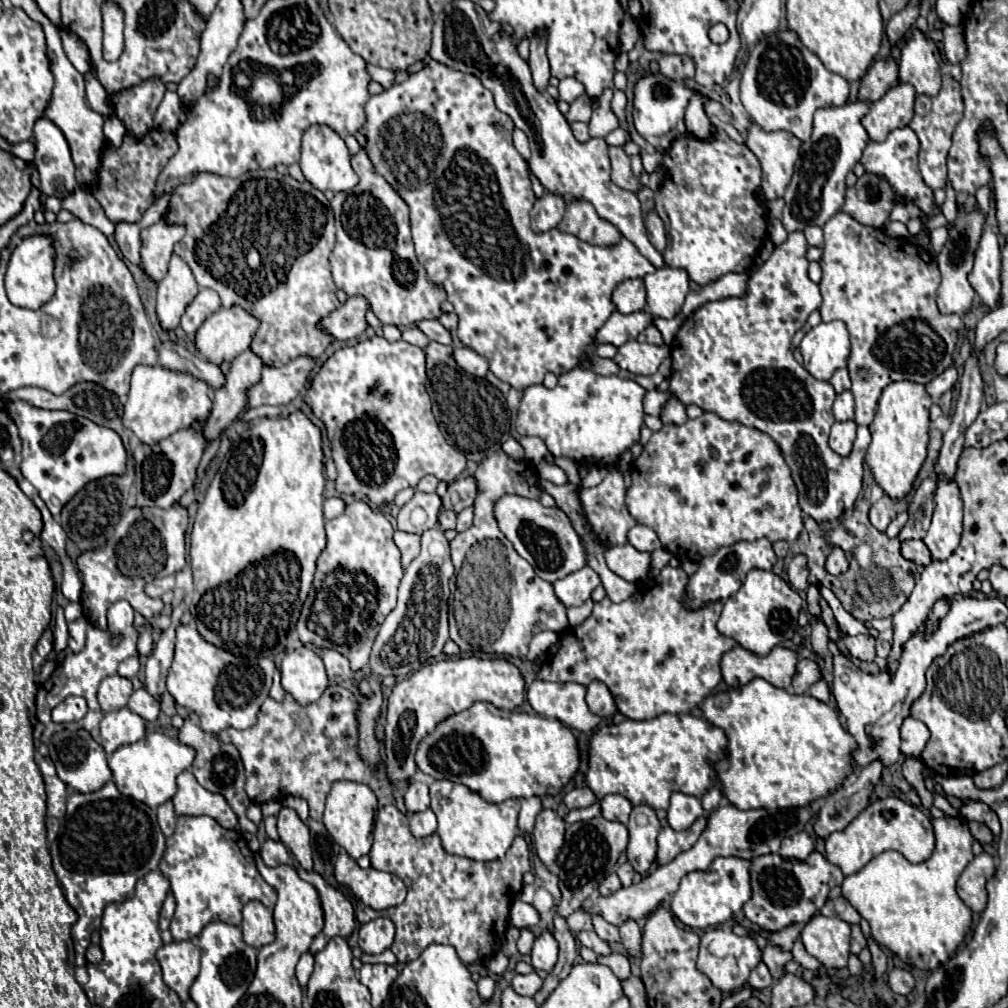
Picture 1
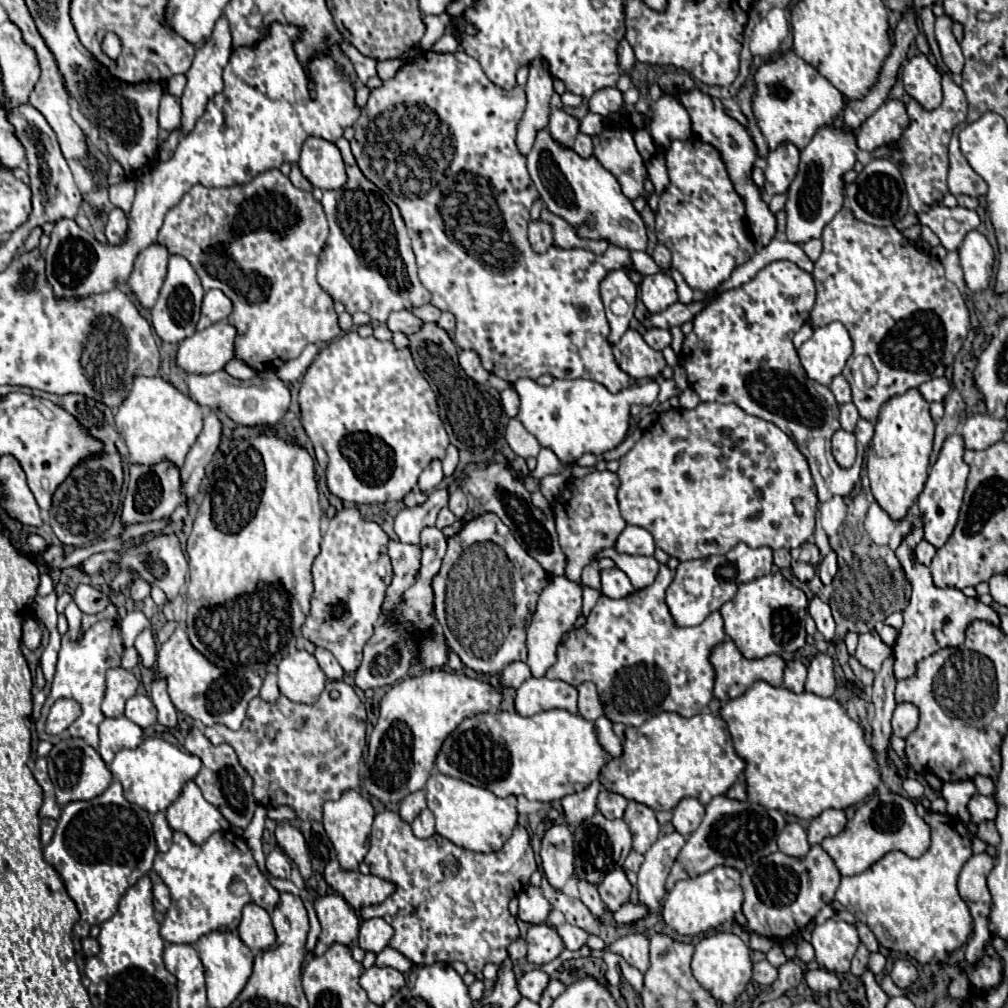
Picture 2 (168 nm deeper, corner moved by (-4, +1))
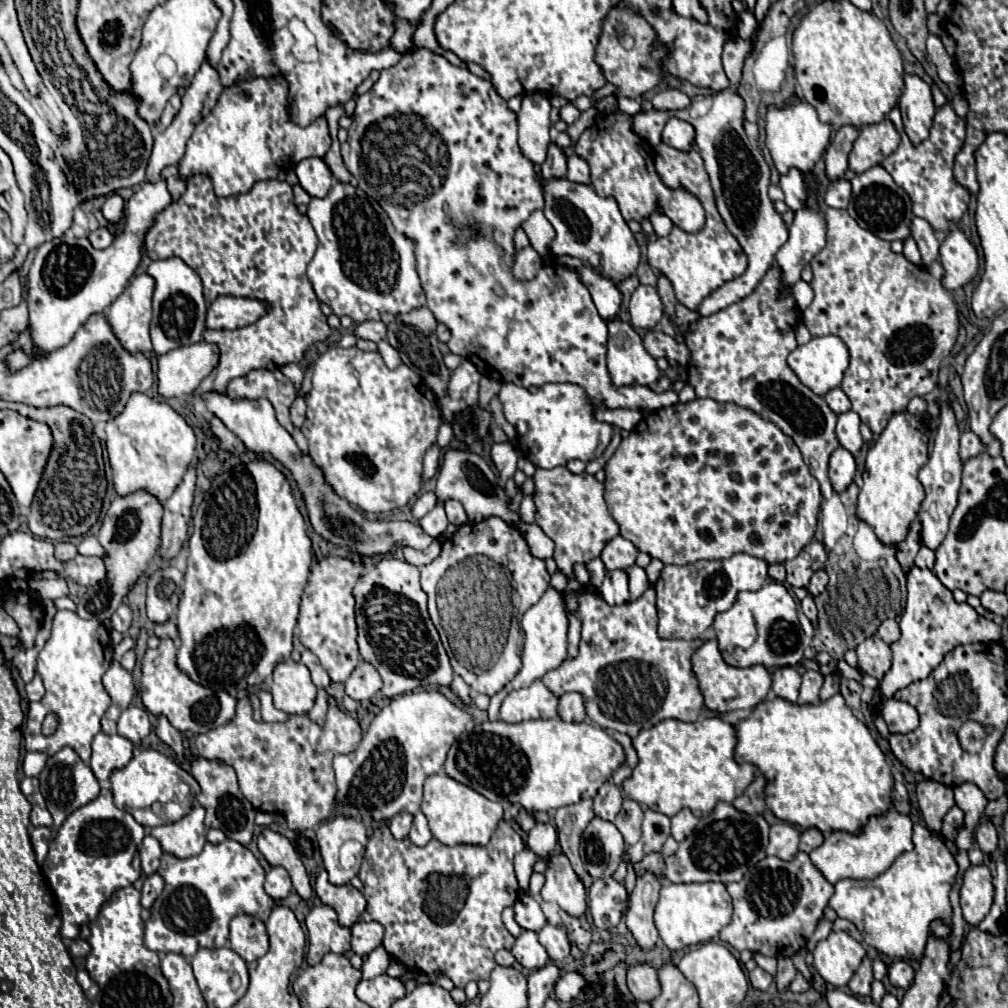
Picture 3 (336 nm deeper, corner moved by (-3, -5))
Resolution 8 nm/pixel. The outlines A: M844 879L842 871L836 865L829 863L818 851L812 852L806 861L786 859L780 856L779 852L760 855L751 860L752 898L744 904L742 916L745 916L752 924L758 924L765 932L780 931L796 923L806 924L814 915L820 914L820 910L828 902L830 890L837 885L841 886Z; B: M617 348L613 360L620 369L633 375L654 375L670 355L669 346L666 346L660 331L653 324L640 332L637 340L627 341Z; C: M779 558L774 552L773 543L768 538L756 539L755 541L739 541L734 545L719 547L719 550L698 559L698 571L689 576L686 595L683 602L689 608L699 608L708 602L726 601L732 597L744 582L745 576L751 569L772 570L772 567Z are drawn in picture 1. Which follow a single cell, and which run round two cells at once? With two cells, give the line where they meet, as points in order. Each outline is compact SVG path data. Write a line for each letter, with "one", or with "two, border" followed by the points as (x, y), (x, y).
A: one
B: two, border (636, 340), (652, 344), (664, 344)
C: one

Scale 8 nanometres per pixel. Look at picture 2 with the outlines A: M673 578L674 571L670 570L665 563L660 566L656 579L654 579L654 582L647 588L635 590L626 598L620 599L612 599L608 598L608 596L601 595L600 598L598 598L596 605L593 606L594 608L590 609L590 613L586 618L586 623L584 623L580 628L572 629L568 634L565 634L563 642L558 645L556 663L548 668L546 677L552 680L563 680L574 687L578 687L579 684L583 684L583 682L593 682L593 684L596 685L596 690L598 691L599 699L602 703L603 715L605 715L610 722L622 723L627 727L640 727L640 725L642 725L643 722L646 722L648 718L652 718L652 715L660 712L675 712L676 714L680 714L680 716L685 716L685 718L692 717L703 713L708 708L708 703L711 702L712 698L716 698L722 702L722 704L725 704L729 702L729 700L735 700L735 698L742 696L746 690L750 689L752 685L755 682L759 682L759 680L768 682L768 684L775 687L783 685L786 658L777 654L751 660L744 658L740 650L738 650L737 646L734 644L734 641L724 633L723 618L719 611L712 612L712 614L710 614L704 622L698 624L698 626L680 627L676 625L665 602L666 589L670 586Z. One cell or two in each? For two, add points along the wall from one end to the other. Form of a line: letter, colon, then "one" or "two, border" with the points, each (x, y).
A: two, border (726, 636), (709, 653), (709, 661), (714, 671), (712, 694), (715, 697)

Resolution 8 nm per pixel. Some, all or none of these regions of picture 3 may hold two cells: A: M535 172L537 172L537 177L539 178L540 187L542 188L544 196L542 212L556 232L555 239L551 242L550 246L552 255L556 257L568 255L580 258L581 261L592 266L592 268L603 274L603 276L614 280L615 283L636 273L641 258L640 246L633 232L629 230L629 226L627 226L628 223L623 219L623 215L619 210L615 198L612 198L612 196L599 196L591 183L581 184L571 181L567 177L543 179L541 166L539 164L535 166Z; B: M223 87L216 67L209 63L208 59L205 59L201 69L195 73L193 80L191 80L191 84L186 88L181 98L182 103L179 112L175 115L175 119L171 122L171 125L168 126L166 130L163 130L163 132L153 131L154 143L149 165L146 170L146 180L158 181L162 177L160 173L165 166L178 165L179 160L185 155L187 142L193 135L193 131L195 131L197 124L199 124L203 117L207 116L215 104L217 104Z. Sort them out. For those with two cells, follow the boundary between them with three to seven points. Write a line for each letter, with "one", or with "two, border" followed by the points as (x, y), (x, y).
A: one
B: one

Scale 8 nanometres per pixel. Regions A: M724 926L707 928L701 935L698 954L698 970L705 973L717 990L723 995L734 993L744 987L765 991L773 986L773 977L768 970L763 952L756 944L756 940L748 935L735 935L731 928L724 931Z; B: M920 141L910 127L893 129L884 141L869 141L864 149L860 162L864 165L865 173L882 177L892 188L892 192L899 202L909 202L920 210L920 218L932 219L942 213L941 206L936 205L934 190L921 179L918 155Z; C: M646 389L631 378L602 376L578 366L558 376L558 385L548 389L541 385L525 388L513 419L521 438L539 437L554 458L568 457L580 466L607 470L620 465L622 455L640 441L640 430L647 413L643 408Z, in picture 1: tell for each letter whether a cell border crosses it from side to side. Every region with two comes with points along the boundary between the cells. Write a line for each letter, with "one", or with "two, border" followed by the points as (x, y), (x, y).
A: two, border (764, 961), (749, 974), (747, 985)
B: one
C: one

